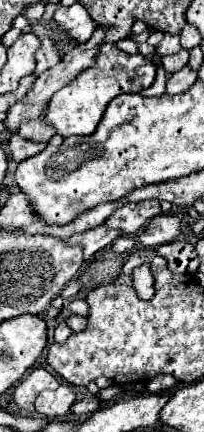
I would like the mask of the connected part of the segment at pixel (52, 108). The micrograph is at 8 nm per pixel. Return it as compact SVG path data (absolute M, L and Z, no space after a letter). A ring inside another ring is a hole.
M113 42L103 44L99 50L99 66L83 70L73 82L69 82L59 92L55 92L47 104L45 120L49 126L55 128L57 134L65 138L73 134L79 134L79 136L93 134L107 104L119 94L141 92L143 88L147 88L155 80L155 70L157 66L153 64L153 60L145 58L143 54L131 56L119 50Z

